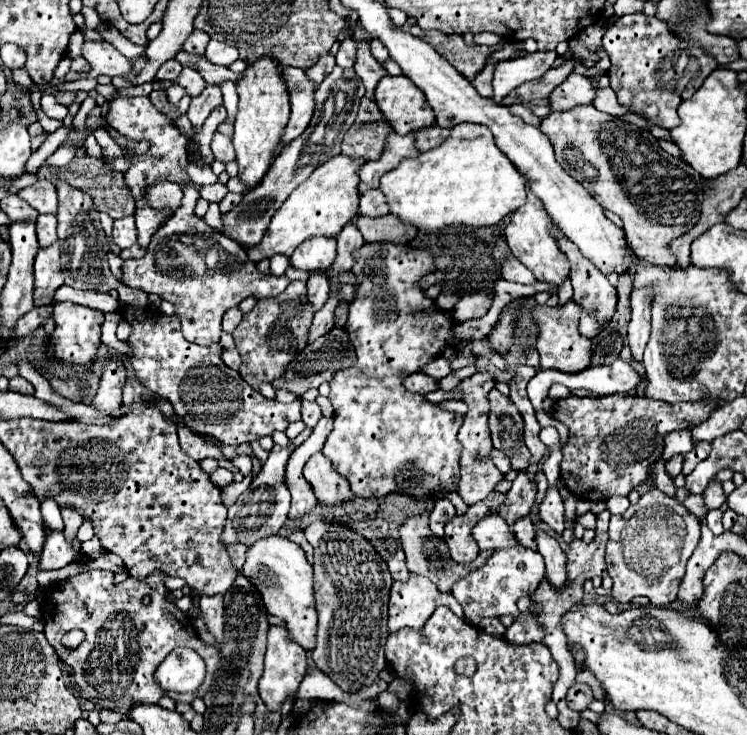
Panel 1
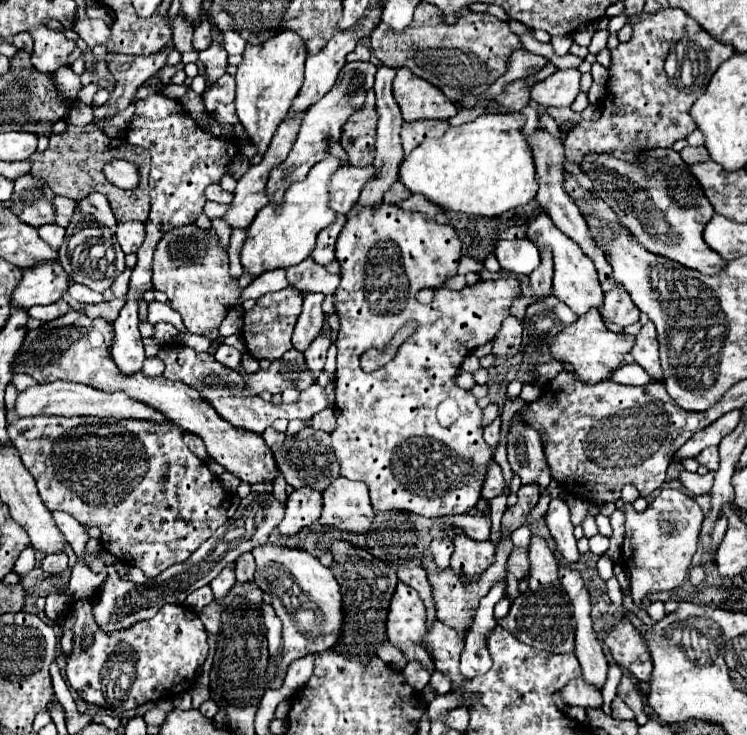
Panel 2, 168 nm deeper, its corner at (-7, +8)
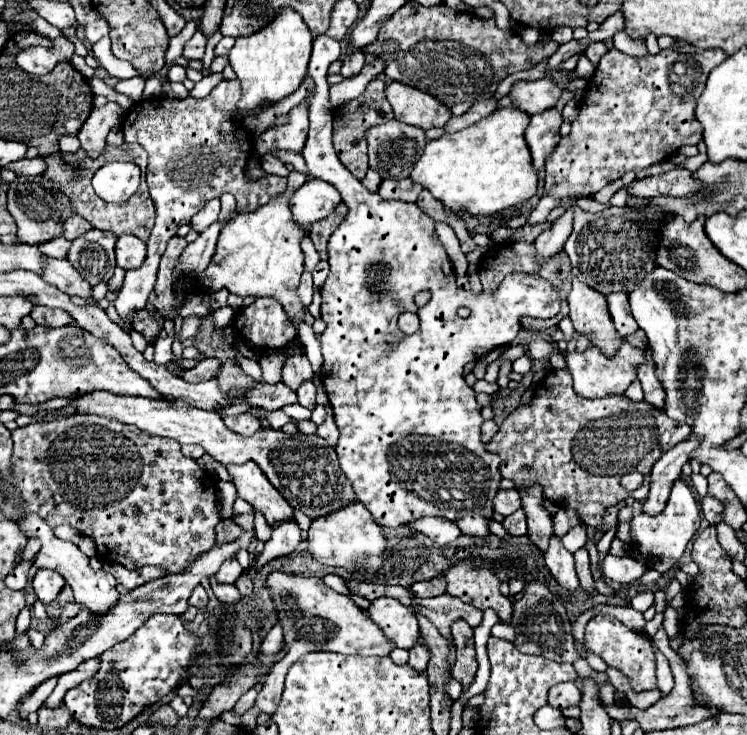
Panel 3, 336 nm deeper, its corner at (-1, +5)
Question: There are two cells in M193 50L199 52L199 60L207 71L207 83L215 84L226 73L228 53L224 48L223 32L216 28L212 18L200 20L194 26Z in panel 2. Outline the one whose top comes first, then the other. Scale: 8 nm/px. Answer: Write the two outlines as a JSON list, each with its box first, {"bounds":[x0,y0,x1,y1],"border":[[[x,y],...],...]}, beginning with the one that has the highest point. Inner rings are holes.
[{"bounds":[192,18,213,52],"border":[[[208,18],[200,20],[198,24],[194,26],[194,32],[192,36],[193,50],[200,52],[208,49],[213,41],[213,35],[211,32],[210,21]]]},{"bounds":[198,18,228,85],"border":[[[208,18],[208,20],[210,21],[210,25],[212,25],[211,32],[213,35],[213,41],[208,49],[198,53],[198,61],[203,63],[204,69],[207,71],[207,83],[212,85],[215,84],[217,79],[220,79],[220,77],[226,73],[226,67],[228,67],[228,53],[224,48],[223,32],[216,28],[212,18]]]}]

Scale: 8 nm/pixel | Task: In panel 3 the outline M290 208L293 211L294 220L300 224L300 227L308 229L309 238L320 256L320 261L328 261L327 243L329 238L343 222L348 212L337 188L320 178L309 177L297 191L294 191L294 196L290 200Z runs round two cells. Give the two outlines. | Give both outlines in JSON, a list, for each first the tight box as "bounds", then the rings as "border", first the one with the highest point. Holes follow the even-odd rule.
[{"bounds":[290,177,342,229],"border":[[[309,177],[290,200],[293,217],[300,227],[310,229],[315,222],[330,216],[342,204],[341,195],[333,184]]]},{"bounds":[308,203,347,261],"border":[[[345,203],[339,204],[339,206],[335,208],[335,211],[331,211],[330,216],[315,222],[311,225],[310,229],[308,229],[309,238],[311,238],[316,252],[318,252],[320,256],[320,261],[328,261],[327,243],[331,234],[333,234],[339,224],[343,222],[347,212]]]}]

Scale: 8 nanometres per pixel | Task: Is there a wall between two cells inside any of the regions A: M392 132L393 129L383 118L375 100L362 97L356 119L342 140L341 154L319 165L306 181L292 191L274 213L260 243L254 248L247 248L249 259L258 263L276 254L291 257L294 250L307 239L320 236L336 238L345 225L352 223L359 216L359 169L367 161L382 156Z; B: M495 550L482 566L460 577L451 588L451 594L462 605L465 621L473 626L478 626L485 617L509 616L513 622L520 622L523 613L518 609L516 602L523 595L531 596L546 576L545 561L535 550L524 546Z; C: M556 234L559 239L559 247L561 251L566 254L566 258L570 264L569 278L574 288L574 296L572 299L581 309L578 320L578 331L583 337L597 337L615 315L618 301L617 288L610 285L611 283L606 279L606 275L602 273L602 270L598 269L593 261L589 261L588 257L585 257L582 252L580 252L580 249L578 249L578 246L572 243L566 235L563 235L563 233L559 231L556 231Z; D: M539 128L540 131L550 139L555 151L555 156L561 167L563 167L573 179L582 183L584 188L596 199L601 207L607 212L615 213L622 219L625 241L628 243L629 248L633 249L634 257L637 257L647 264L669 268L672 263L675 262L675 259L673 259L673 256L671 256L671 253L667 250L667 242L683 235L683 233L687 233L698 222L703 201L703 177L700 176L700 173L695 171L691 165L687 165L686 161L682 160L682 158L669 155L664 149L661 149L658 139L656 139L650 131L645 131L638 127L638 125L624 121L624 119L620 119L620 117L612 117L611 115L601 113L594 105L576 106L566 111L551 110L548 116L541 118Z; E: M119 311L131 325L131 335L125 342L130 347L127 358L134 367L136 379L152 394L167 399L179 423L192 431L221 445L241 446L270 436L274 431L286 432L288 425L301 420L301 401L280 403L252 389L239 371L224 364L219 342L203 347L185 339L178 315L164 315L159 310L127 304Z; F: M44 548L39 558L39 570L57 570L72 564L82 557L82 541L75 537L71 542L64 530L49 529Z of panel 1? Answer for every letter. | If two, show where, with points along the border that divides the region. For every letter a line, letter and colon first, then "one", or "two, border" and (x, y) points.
A: two, border (341, 154), (355, 157), (361, 156), (366, 161)
B: one
C: one
D: one
E: one
F: one

